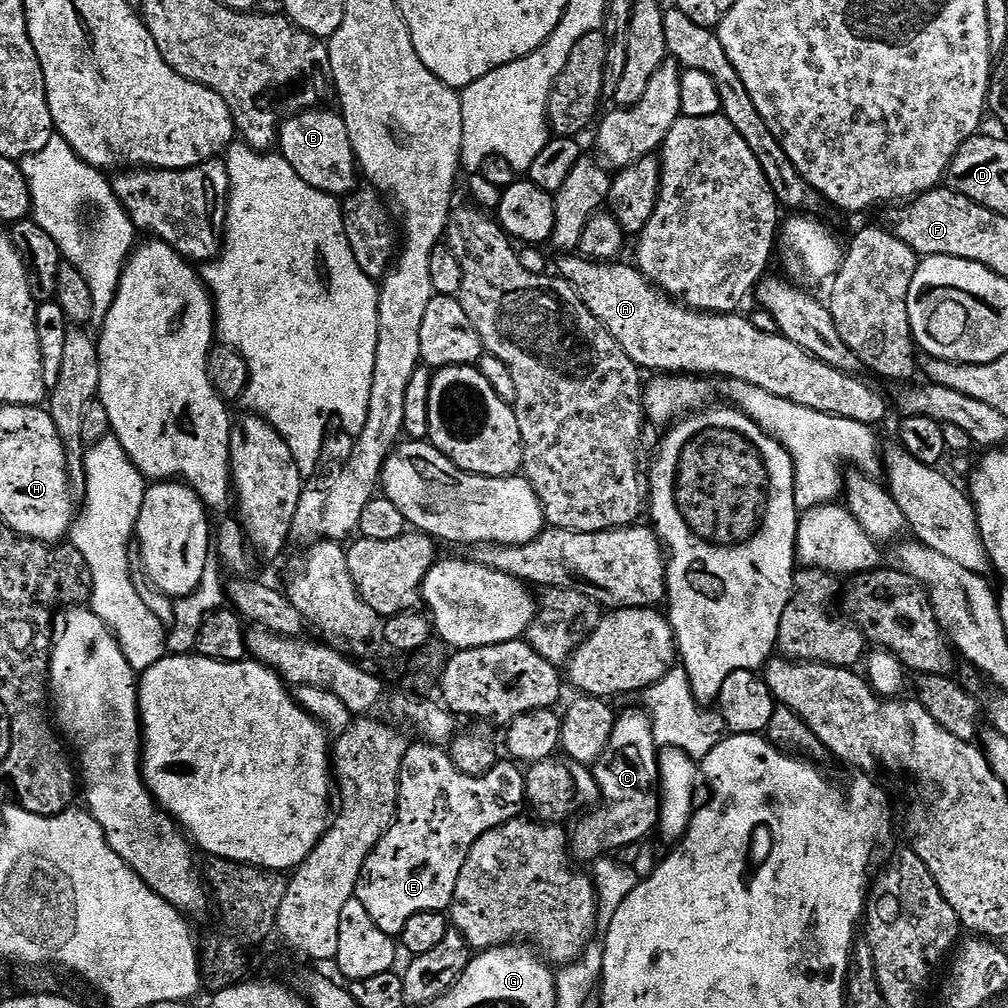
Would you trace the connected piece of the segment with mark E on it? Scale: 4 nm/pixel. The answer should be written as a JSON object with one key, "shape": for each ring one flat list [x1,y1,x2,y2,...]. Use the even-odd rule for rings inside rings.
{"shape":[[427,742,419,743,409,743,402,758,400,802,396,819,384,831,384,836,366,858,356,883,354,897,358,902,362,902,366,914,370,914,370,918,374,920,374,926,378,926,378,930,393,938,399,937,400,928,406,918,410,918,410,914,444,912,449,907,457,874,464,864,470,846,474,846,474,842,482,834,513,819,517,815,516,807,524,800,524,776,515,763,497,762,486,775,471,776,462,774,462,770,454,766,443,747]]}

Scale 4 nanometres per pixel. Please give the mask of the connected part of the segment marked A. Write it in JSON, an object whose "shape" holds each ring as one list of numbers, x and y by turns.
{"shape":[[564,254,559,257,559,275,572,285,572,289,582,298,586,310,602,322,602,326,626,350,629,358,648,374,701,374,703,377,716,376,740,380,750,388,766,390,766,394,774,394,778,398,786,398,790,402,798,402,798,406,806,406,810,410,818,410,822,414,830,414,838,418,850,418,850,422,862,422,869,426,877,426,890,412,890,400,883,396,872,384,863,380,863,375,834,370,834,366,826,366,814,354,806,354,802,346,794,346,785,336,762,334,753,326,747,315,731,312,697,312,687,307,649,284,640,269,625,262,597,262,587,260,579,254]]}

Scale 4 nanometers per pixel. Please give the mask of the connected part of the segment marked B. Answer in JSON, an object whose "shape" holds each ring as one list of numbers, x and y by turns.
{"shape":[[297,111,289,115,278,129,278,152,290,166,294,166,294,174,306,182,306,186,314,186,314,190,325,192,327,196,347,197,357,191,358,165,356,155,350,146,350,134,346,130,346,122,339,111,336,112,303,112]]}

